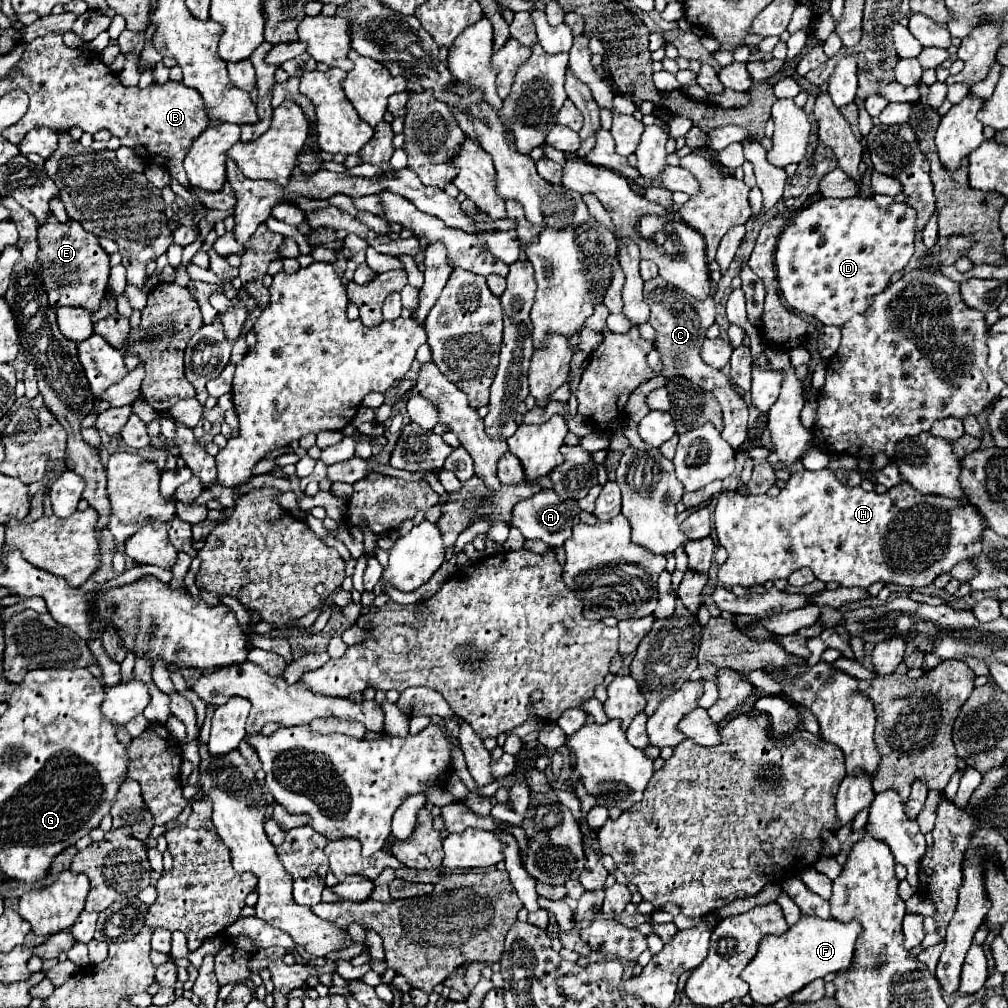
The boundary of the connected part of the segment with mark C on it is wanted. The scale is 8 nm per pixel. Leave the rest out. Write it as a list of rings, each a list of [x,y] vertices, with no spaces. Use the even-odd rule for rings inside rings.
[[[655,276],[645,282],[643,298],[651,308],[649,324],[655,328],[655,348],[661,360],[661,374],[665,378],[683,376],[693,384],[701,386],[703,390],[711,392],[723,408],[725,428],[721,436],[733,448],[739,448],[747,438],[747,404],[743,400],[743,394],[733,386],[733,382],[721,370],[707,366],[701,358],[701,344],[707,338],[705,332],[715,322],[713,298],[707,298],[705,302],[697,302],[695,298],[689,298],[689,294],[681,294],[681,290],[669,286],[669,282],[665,282],[661,276]]]

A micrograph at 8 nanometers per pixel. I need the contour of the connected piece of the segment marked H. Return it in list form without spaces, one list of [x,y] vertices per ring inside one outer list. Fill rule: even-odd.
[[[799,470],[799,472],[793,472],[791,478],[785,482],[785,488],[781,490],[779,496],[771,498],[771,496],[753,496],[753,494],[743,494],[743,492],[721,492],[719,498],[717,498],[717,506],[715,506],[715,530],[717,530],[717,538],[719,538],[719,544],[727,550],[727,562],[719,568],[719,580],[733,588],[733,586],[753,586],[753,584],[763,584],[767,580],[779,580],[779,578],[789,578],[795,570],[799,568],[811,568],[813,574],[823,580],[823,582],[837,582],[839,586],[859,586],[859,588],[867,588],[871,586],[873,582],[887,582],[887,584],[895,584],[895,586],[903,586],[903,588],[923,588],[923,586],[929,586],[939,574],[943,572],[951,572],[951,568],[961,562],[961,560],[971,560],[973,556],[977,556],[981,552],[981,542],[979,542],[979,536],[981,536],[981,530],[983,530],[983,522],[981,522],[981,516],[977,514],[977,510],[969,504],[961,506],[959,502],[951,500],[951,498],[945,498],[945,496],[929,496],[929,494],[921,494],[917,490],[913,490],[913,486],[909,486],[907,482],[901,484],[901,486],[895,486],[891,488],[889,492],[885,494],[879,494],[879,492],[865,492],[863,488],[855,486],[855,488],[849,488],[849,486],[843,486],[835,472],[833,470],[819,470],[819,472],[811,472],[811,470]]]

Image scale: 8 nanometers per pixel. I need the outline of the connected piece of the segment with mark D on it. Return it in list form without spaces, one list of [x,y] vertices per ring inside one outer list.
[[[853,196],[845,200],[819,198],[801,208],[789,224],[783,228],[775,248],[775,268],[779,292],[785,302],[821,324],[843,326],[853,314],[861,314],[871,304],[871,298],[887,288],[893,274],[901,272],[913,256],[917,212],[907,206],[893,202],[889,206],[877,206],[873,198]]]

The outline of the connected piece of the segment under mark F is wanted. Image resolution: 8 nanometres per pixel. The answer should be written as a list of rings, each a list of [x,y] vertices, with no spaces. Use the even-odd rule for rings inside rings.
[[[801,916],[781,938],[765,938],[761,942],[753,962],[741,972],[741,978],[751,988],[751,998],[757,1004],[775,1004],[785,996],[793,996],[809,982],[823,978],[829,972],[841,972],[851,966],[855,954],[855,942],[861,934],[859,922],[843,924],[839,920],[823,920]]]

